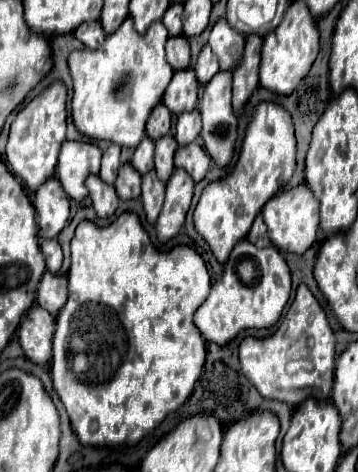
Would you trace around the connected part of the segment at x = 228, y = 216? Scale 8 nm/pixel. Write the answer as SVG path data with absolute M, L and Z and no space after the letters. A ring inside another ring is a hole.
M261 103L255 109L253 119L247 127L241 145L241 157L235 169L223 181L205 187L193 213L195 231L207 241L219 263L225 263L231 249L247 237L263 205L287 185L293 171L295 171L295 135L291 117L283 107L275 103Z

